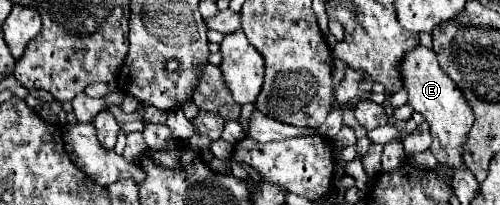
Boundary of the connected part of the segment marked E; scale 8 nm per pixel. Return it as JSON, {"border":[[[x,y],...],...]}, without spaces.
{"border":[[[416,47],[414,51],[406,53],[402,59],[402,79],[404,79],[404,89],[408,91],[408,103],[412,105],[414,111],[422,113],[424,119],[430,125],[432,131],[432,147],[430,151],[438,159],[438,163],[448,165],[452,169],[464,167],[462,161],[462,151],[464,143],[468,137],[468,131],[472,129],[474,123],[474,113],[470,111],[468,101],[464,101],[462,91],[452,83],[452,79],[440,69],[436,53],[426,47]]]}

